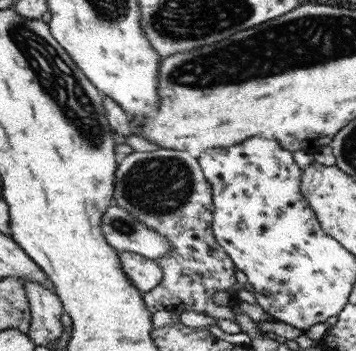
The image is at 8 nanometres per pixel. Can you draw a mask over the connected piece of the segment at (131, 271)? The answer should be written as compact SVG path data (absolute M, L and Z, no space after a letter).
M118 252L117 257L124 274L128 277L131 285L139 292L151 291L160 283L162 278L161 268L155 260L131 252Z

